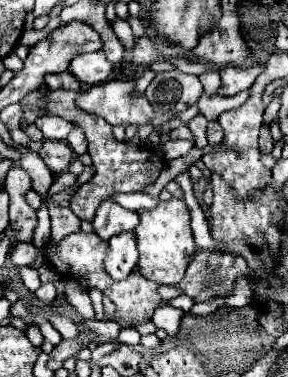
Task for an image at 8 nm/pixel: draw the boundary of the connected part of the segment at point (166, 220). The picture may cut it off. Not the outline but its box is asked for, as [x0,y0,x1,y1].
[136,199,198,285]

